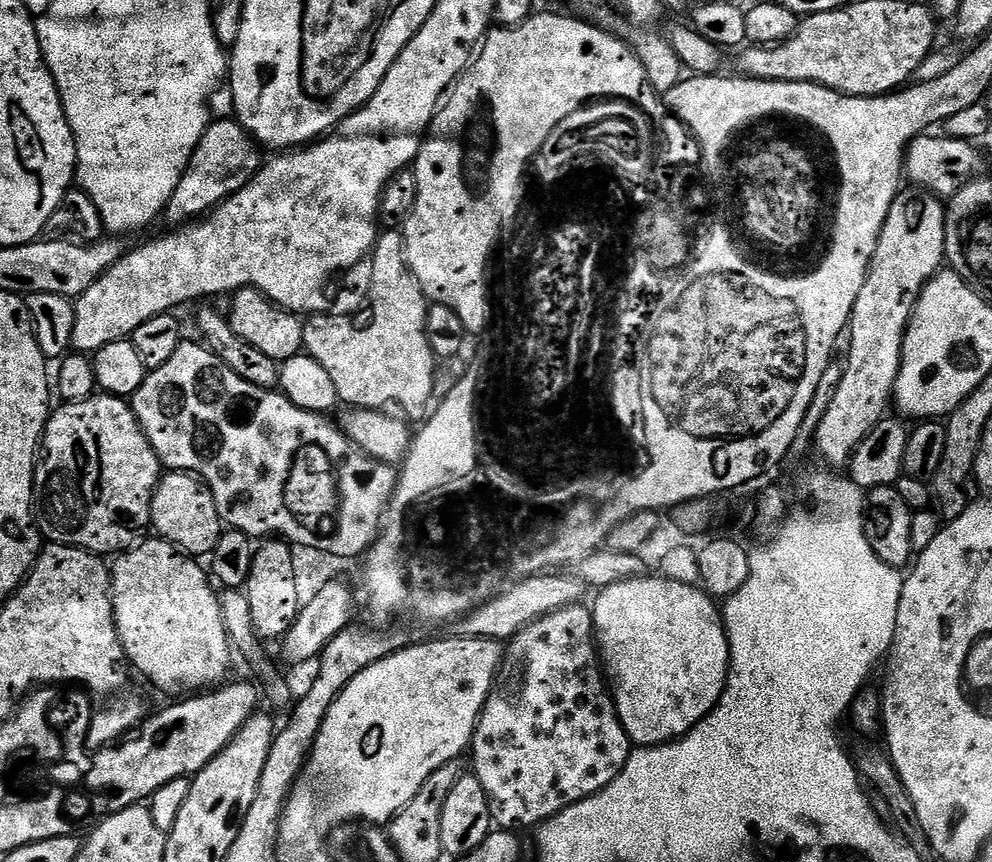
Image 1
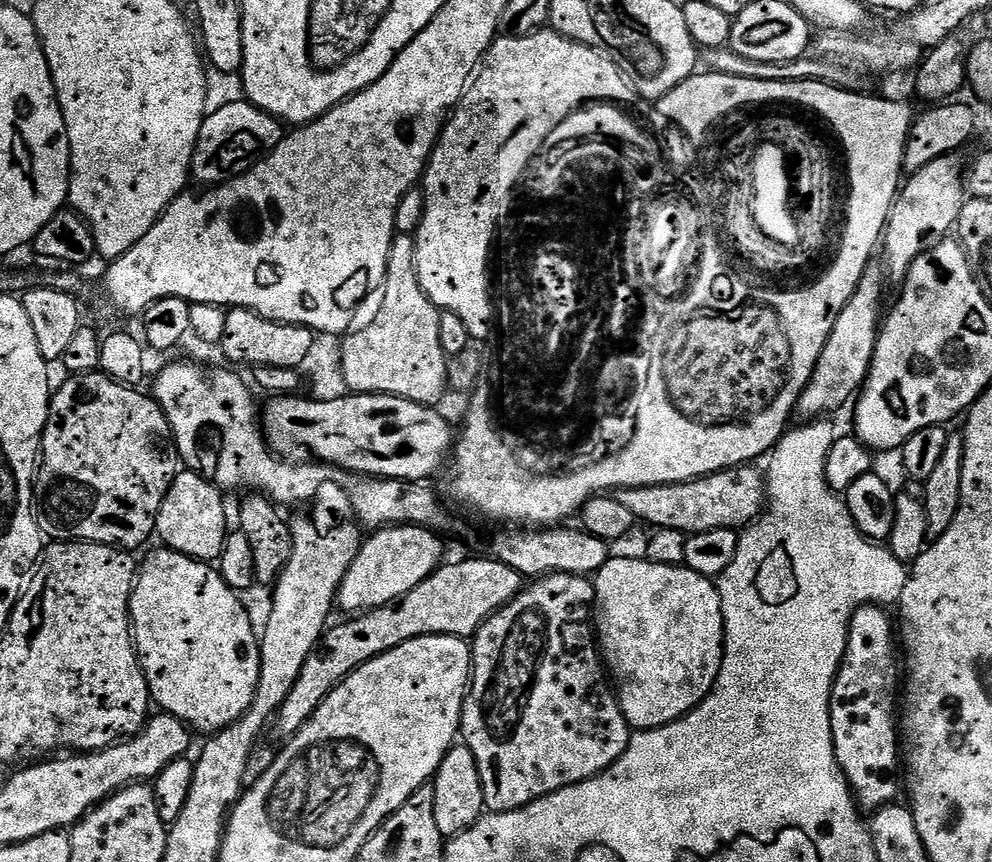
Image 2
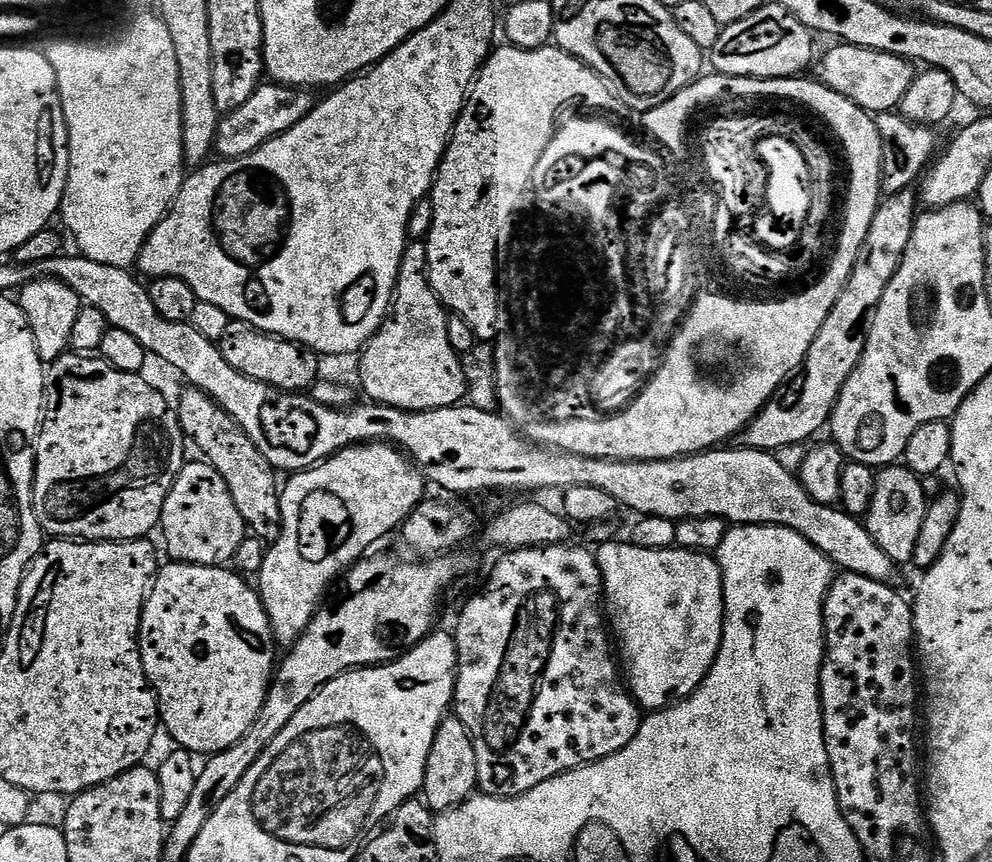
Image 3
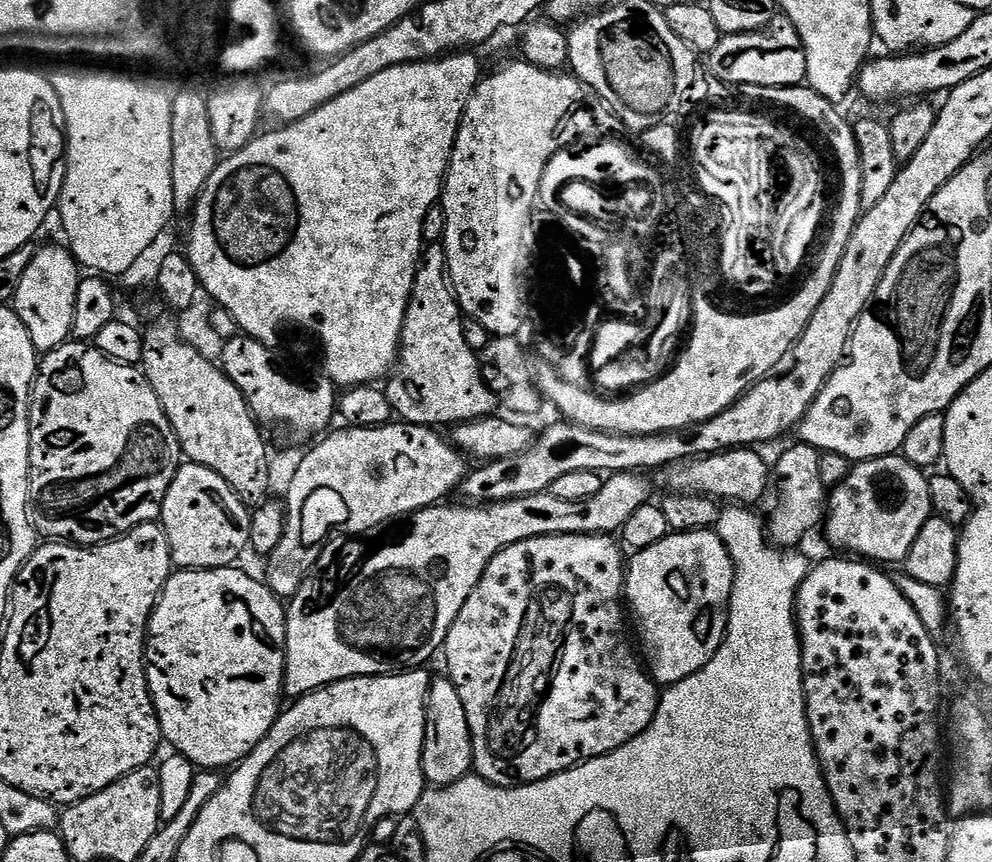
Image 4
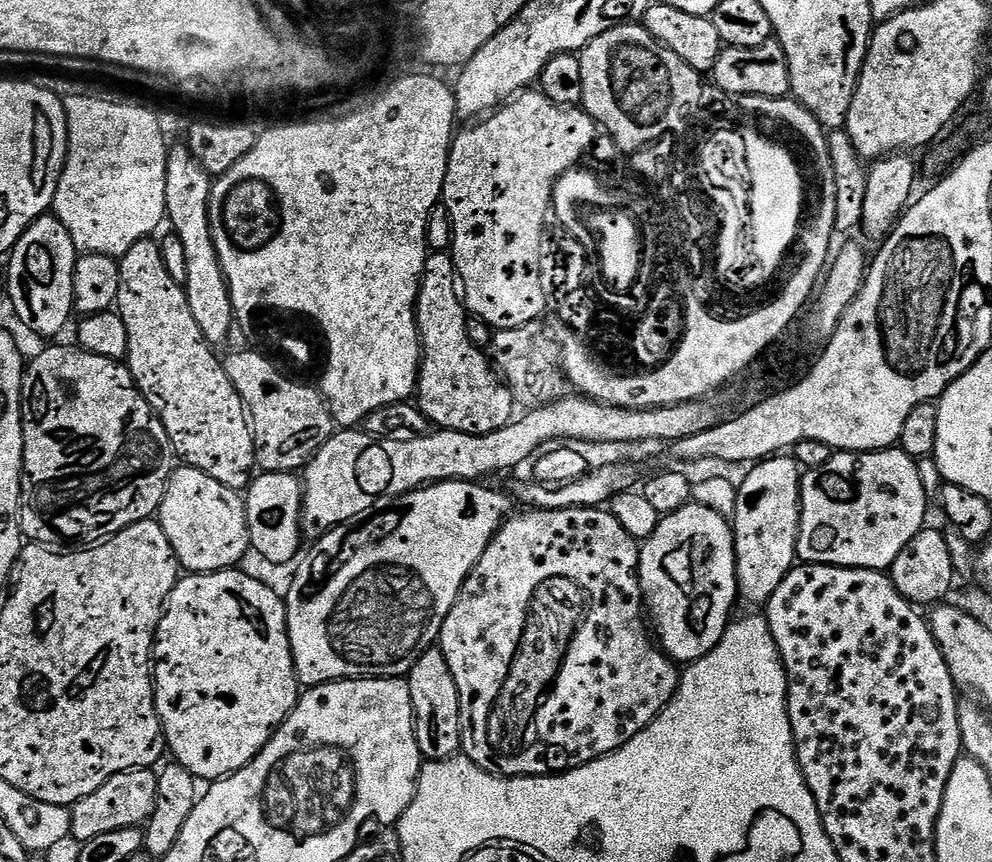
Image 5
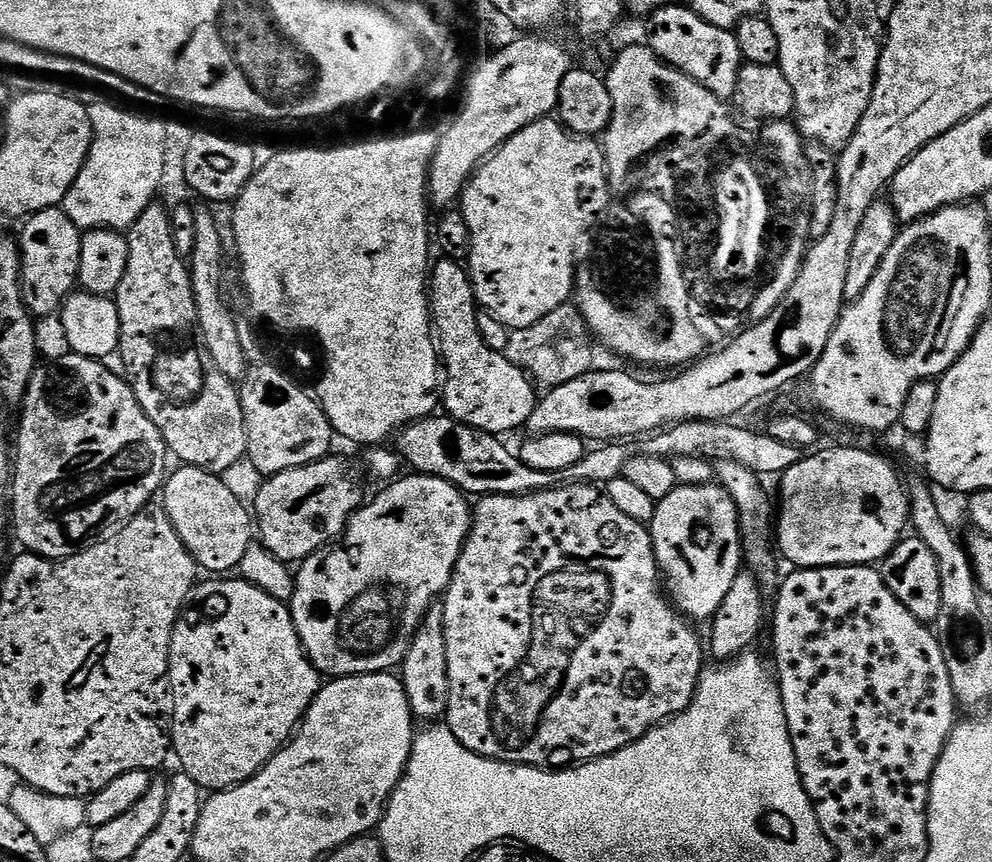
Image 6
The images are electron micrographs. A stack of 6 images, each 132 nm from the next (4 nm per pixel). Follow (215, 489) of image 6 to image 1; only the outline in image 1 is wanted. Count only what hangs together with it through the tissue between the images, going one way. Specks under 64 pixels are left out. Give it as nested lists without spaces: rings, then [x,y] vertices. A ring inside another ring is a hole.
[[[169,471],[156,485],[156,493],[152,495],[152,522],[151,527],[156,528],[155,535],[159,539],[167,540],[169,544],[176,545],[181,552],[193,557],[207,557],[216,548],[222,535],[222,521],[216,503],[212,497],[212,489],[201,482],[195,475],[187,472]]]

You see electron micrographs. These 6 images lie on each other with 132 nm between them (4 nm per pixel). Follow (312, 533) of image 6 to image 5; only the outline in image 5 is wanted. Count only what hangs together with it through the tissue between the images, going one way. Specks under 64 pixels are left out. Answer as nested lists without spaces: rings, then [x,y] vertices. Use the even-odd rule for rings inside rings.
[[[261,471],[246,489],[244,509],[248,523],[248,542],[253,553],[257,552],[268,564],[288,564],[301,555],[304,489],[299,475]]]

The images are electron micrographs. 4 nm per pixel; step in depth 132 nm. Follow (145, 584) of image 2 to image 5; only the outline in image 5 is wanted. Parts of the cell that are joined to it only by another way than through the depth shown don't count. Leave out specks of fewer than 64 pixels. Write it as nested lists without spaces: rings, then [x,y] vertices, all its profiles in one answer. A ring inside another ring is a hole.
[[[241,570],[188,574],[176,581],[174,590],[168,595],[164,606],[164,616],[156,631],[154,645],[154,687],[156,689],[156,709],[160,715],[160,725],[164,728],[164,739],[169,753],[173,752],[175,763],[181,764],[200,782],[215,782],[232,776],[242,770],[270,742],[277,728],[296,708],[302,695],[302,685],[296,676],[296,663],[292,657],[292,647],[288,637],[288,609],[283,595],[280,596],[268,584],[247,576]]]

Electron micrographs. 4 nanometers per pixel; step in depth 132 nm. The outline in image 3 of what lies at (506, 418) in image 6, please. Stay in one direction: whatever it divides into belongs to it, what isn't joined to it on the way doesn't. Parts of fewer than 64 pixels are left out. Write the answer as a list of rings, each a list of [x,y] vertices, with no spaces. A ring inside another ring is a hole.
[[[413,240],[404,248],[404,257],[400,263],[400,273],[396,279],[396,291],[392,297],[392,306],[384,325],[376,335],[364,345],[360,355],[359,387],[369,401],[385,404],[403,412],[429,412],[443,408],[457,407],[467,397],[468,383],[466,374],[462,374],[461,353],[450,346],[448,317],[450,313],[428,281],[428,246],[423,240]]]

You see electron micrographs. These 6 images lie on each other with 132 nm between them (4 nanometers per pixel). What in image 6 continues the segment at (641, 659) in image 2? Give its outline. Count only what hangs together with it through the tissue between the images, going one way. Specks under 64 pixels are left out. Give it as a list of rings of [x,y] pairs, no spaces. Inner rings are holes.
[[[716,482],[680,484],[673,492],[666,494],[666,498],[662,498],[657,503],[650,531],[656,563],[666,581],[671,603],[689,621],[711,621],[718,606],[722,606],[722,598],[726,598],[726,594],[730,594],[730,586],[734,586],[734,578],[739,576],[742,571],[740,515],[734,506],[734,498],[730,498],[727,490]]]

